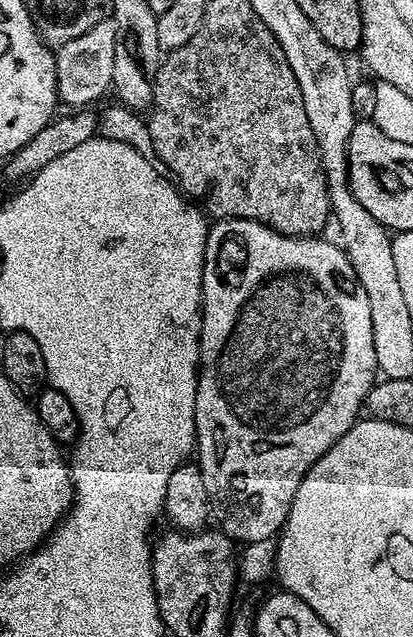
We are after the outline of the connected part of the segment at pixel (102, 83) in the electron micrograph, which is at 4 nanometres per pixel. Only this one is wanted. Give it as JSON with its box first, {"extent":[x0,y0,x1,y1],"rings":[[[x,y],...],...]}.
{"extent":[56,18,117,106],"rings":[[[106,18],[91,26],[87,34],[79,34],[79,38],[71,38],[71,42],[56,49],[57,95],[62,105],[93,106],[89,104],[95,103],[105,91],[110,91],[117,46],[117,24],[113,19]]]}

